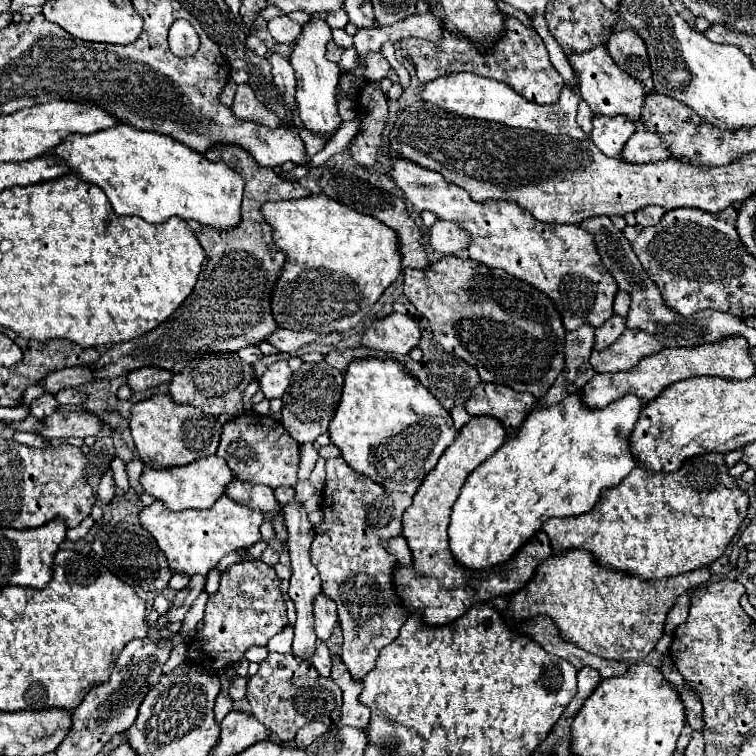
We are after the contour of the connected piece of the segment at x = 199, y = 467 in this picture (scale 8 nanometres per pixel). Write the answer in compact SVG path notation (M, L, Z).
M216 454L210 456L210 458L200 458L194 464L178 466L178 468L154 470L150 466L144 466L144 472L140 476L140 484L142 484L144 492L148 492L156 500L164 502L170 510L212 508L216 504L216 500L226 494L226 488L228 488L230 480L234 480L234 474L230 472L226 460L222 460Z

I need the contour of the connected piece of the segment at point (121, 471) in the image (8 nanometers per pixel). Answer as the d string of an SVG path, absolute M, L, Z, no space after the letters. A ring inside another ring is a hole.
M116 456L116 458L112 458L110 460L110 466L112 466L112 472L114 472L114 480L116 480L116 486L118 488L122 488L124 492L130 488L130 484L128 484L128 474L126 474L126 466L124 466L124 462Z

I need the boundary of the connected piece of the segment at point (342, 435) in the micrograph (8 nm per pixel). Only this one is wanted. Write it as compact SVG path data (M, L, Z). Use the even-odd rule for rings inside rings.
M364 358L352 362L344 374L342 400L336 410L336 416L328 424L328 434L332 444L340 448L342 458L354 472L368 476L388 492L396 490L414 496L422 480L436 466L446 446L454 440L456 430L452 426L450 412L442 408L442 404L420 384L420 380L410 376L400 362Z

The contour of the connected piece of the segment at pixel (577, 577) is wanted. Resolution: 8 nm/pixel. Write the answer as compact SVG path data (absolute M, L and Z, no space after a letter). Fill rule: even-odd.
M572 548L548 556L536 568L534 578L520 592L512 594L510 616L514 620L526 620L536 614L550 616L560 632L586 652L632 664L646 658L656 646L664 632L666 614L676 598L688 588L706 584L708 578L710 568L702 566L672 578L642 580L598 564L588 550Z

